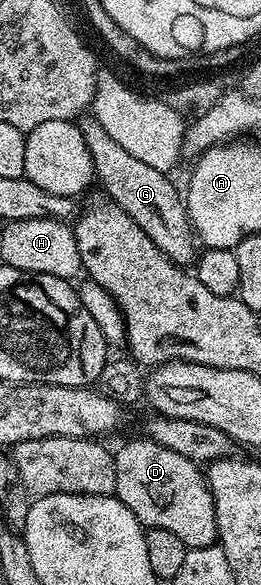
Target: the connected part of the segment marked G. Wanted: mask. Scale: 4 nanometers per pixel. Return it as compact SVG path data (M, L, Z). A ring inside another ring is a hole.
M93 117L81 120L84 145L88 145L88 153L92 157L94 174L97 182L102 182L102 187L107 196L148 233L148 237L154 242L167 257L179 265L190 265L196 259L196 236L194 227L186 212L184 195L181 190L174 188L171 176L160 169L152 169L152 165L144 165L128 149L116 145L108 133L100 125L100 121Z

